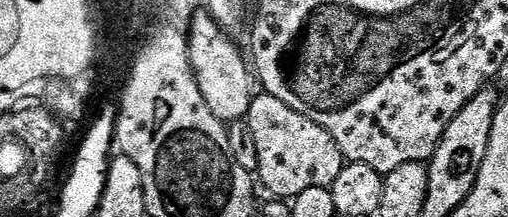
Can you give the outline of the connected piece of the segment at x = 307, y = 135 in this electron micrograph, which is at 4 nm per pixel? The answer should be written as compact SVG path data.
M266 94L252 99L246 114L247 125L253 130L253 142L257 142L258 179L275 198L293 198L301 190L330 188L331 183L341 174L345 163L337 142L317 122L297 114L285 102Z

